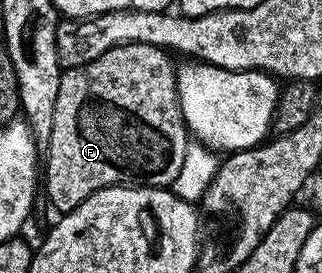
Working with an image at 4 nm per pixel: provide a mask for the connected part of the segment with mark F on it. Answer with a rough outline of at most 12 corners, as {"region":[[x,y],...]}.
{"region":[[123,44],[61,75],[43,150],[58,215],[172,187],[177,66]]}

